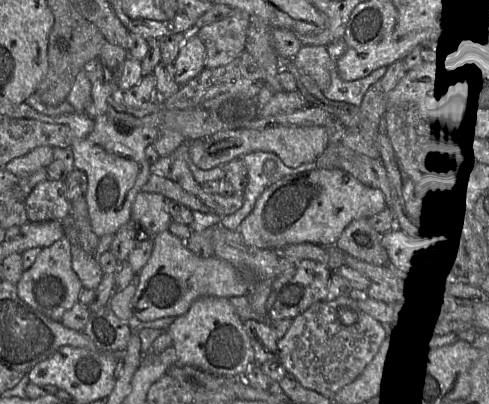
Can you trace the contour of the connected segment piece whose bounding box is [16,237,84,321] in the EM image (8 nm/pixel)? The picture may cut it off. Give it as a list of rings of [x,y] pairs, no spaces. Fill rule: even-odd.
[[[65,237],[42,249],[33,266],[24,271],[16,284],[18,296],[31,308],[48,318],[61,321],[63,315],[79,302],[84,286],[72,268],[72,244]]]

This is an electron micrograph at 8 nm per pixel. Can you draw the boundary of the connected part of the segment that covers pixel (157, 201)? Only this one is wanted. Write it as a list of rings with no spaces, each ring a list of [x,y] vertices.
[[[139,192],[132,205],[131,221],[148,237],[169,230],[172,222],[166,206],[167,199],[158,193]]]

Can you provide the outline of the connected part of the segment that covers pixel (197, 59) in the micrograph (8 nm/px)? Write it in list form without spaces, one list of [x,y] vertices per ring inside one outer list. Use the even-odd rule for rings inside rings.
[[[190,33],[180,48],[179,54],[174,62],[175,81],[184,85],[199,75],[206,62],[206,48],[198,35]]]

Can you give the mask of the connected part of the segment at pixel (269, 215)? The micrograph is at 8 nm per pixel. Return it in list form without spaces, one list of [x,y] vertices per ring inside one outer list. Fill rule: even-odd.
[[[315,168],[285,176],[267,187],[239,228],[244,241],[257,248],[281,251],[287,245],[305,242],[333,246],[351,221],[370,218],[386,207],[381,189],[363,184],[340,168]]]

